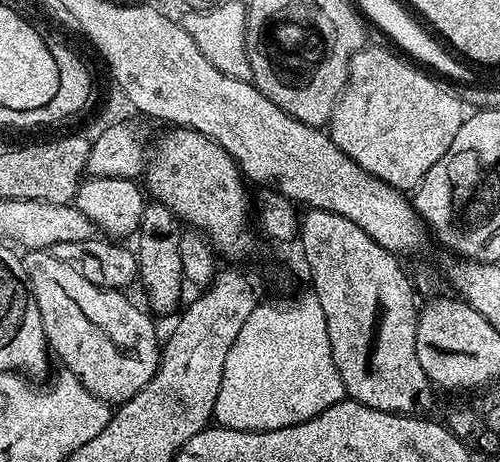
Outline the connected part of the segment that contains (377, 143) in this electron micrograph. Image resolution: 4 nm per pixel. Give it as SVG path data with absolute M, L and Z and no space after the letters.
M371 45L359 49L350 59L348 82L332 112L330 136L342 152L370 175L388 183L392 188L412 191L420 184L426 171L430 171L430 167L434 167L434 163L438 163L446 151L450 151L450 143L454 143L454 135L458 135L458 127L462 127L464 122L466 106L459 92L455 88L452 90L453 86L447 80L437 79L431 72L409 63L391 48L379 49L378 46Z

